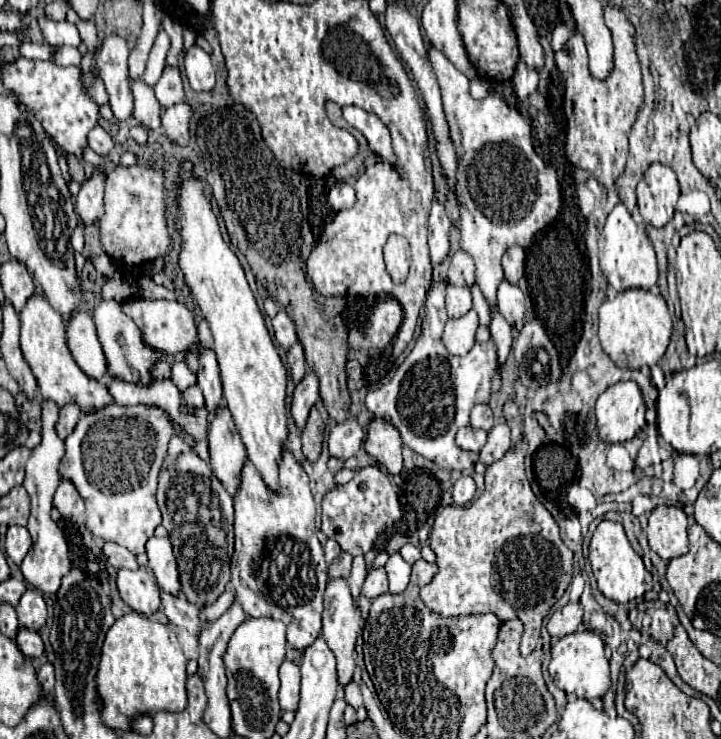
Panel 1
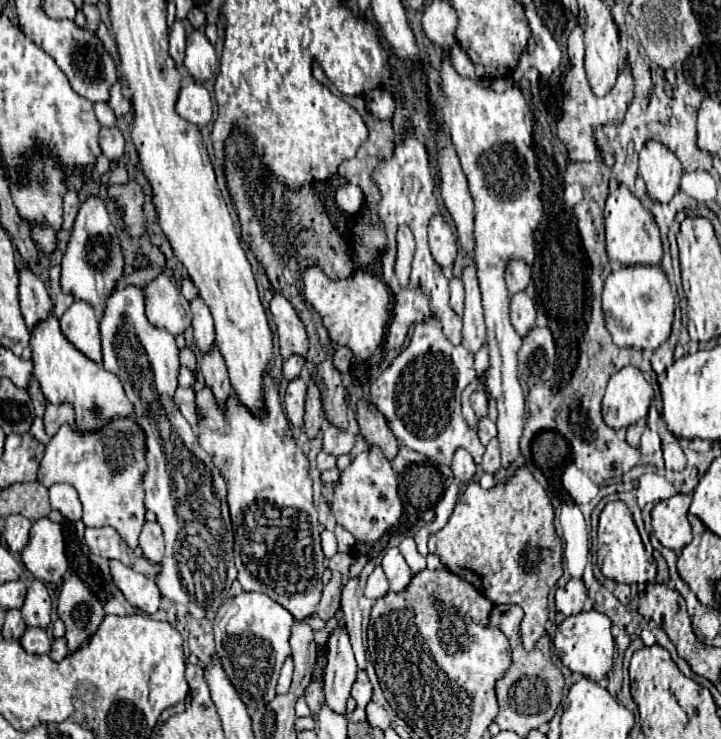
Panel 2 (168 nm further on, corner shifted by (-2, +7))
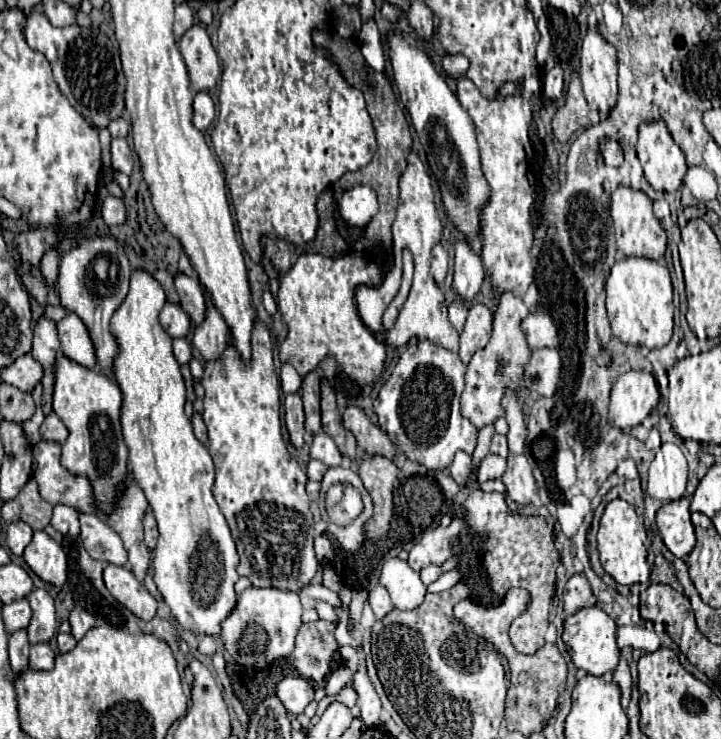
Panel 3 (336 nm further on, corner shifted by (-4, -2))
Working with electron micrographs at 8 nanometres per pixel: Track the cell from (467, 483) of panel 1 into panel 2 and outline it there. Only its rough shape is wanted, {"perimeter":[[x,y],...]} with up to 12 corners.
{"perimeter":[[456,449],[452,473],[458,481],[470,483],[476,463],[466,449]]}

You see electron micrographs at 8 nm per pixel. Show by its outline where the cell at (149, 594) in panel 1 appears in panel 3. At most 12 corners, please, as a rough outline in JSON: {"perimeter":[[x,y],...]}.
{"perimeter":[[108,564],[104,584],[140,620],[156,600],[130,570]]}

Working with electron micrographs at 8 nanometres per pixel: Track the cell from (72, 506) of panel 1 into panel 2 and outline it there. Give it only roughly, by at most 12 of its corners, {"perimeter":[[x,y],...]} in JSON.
{"perimeter":[[72,485],[50,487],[50,505],[68,521],[82,517],[82,505]]}

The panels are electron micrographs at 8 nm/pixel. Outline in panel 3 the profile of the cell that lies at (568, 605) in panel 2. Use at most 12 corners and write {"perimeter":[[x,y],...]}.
{"perimeter":[[586,576],[568,580],[562,602],[574,614],[594,602]]}

